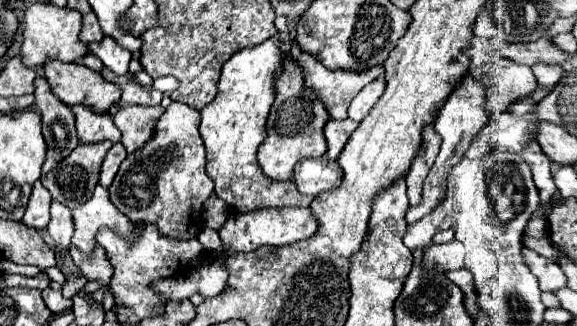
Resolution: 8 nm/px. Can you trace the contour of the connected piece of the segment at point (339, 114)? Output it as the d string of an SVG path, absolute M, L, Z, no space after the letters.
M277 17L277 19L275 19L275 27L277 27L277 31L281 33L281 39L287 43L291 55L295 57L295 63L303 69L305 87L311 89L311 91L317 95L317 99L325 105L325 109L327 109L327 113L331 115L331 119L347 119L347 109L349 109L351 99L353 99L353 97L355 97L355 95L357 95L357 93L359 93L367 83L375 81L375 79L383 73L383 67L375 67L375 69L371 69L371 71L363 71L363 73L353 73L353 71L329 71L329 69L325 69L319 61L315 61L311 55L299 51L297 43L293 43L291 37L289 37L287 19Z

